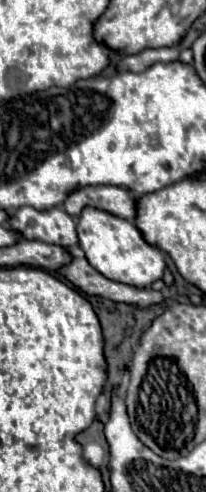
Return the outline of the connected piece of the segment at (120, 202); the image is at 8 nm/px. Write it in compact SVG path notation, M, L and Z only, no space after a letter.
M85 186L75 192L63 202L65 212L77 220L85 206L93 206L105 210L113 216L125 218L133 222L135 218L135 196L117 188L117 186Z

